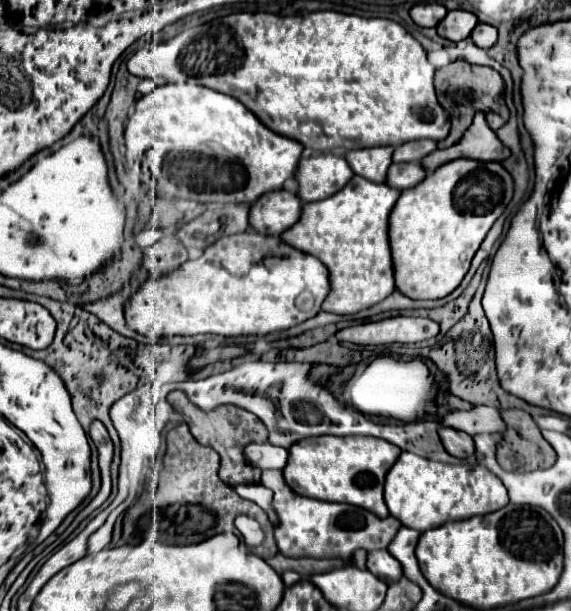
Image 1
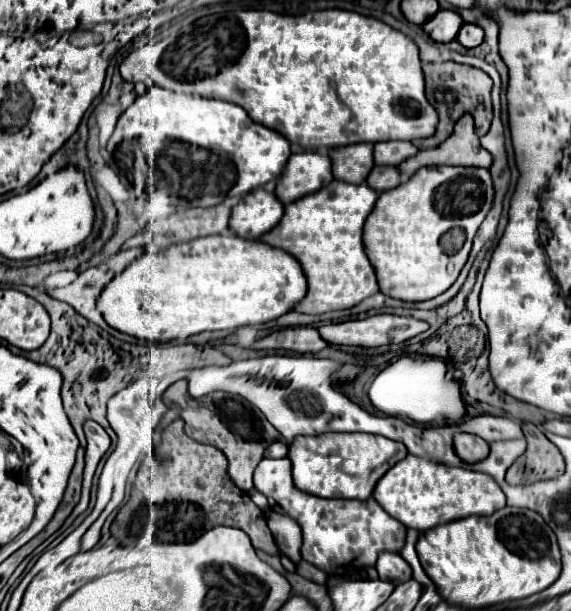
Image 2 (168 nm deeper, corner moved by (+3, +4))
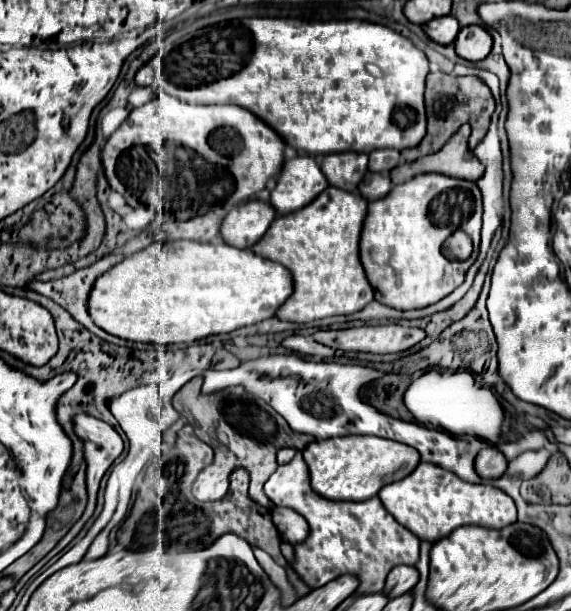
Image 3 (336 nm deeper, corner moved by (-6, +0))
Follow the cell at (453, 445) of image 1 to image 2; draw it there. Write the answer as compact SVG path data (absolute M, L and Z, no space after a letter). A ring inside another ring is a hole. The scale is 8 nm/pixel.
M458 433L454 437L454 449L456 449L456 455L464 461L464 463L478 463L482 459L488 457L488 451L490 451L490 445L480 439L478 435L470 435L470 433Z

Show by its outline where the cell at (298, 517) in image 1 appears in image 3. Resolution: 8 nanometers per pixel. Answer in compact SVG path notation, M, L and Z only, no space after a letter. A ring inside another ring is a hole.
M301 451L293 457L293 461L289 461L287 465L279 465L277 471L267 479L265 483L265 495L279 507L289 507L293 511L297 511L299 515L303 515L311 527L311 535L295 545L295 565L293 569L303 577L303 581L317 589L327 585L329 581L345 575L345 573L353 573L361 579L359 585L359 593L377 593L385 587L385 579L389 575L389 571L395 565L415 565L419 559L419 537L413 535L409 529L405 529L403 525L399 525L383 507L383 503L379 501L379 497L371 497L369 501L361 501L361 503L353 503L353 501L329 501L321 495L317 495L311 485L309 485L309 471L307 465L301 457Z

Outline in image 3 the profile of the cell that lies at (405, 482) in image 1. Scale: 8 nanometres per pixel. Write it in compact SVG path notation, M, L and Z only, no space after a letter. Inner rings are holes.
M419 463L411 475L407 475L401 481L385 485L377 495L385 505L385 509L403 527L413 531L419 539L431 543L439 541L441 537L449 535L453 529L461 525L481 525L481 527L501 529L517 521L515 503L505 491L493 485L467 483L459 479L455 473L433 463Z

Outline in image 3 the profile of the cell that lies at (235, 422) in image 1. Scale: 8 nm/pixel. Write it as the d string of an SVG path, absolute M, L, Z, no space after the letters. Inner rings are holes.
M195 377L175 393L173 407L193 425L195 435L215 451L213 465L205 469L207 479L197 479L193 483L193 495L199 501L221 499L227 493L229 473L237 467L245 467L251 475L251 499L259 505L269 505L269 499L263 493L263 483L277 469L277 451L283 447L293 447L301 451L309 441L313 441L311 435L301 433L293 433L291 437L291 429L285 423L285 419L277 411L273 411L263 399L249 395L243 387L229 387L213 395L201 395L201 381L199 377Z

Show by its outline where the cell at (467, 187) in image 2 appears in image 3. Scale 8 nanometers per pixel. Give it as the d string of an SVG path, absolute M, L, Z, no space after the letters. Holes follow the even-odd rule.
M441 173L417 175L407 183L395 185L387 197L373 201L369 207L369 219L365 219L365 235L361 235L361 263L369 271L369 283L377 287L377 301L393 309L421 309L433 305L453 293L463 281L467 269L473 265L479 253L479 233L481 233L481 215L483 215L483 197L475 181L455 179ZM463 229L473 237L475 251L467 261L449 261L441 255L443 241L455 231Z

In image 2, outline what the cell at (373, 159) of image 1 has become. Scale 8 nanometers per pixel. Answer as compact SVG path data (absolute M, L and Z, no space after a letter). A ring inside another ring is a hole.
M356 143L346 147L334 147L328 153L332 155L332 175L334 179L348 183L364 183L370 169L374 167L372 143Z

